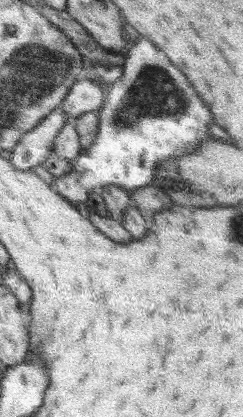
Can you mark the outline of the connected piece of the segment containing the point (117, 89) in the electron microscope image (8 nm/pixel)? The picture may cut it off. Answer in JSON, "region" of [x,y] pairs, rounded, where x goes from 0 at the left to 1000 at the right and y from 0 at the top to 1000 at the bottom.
{"region":[[[543,86],[535,103],[502,182],[449,206],[440,245],[407,269],[416,312],[403,338],[387,350],[354,355],[346,369],[305,386],[296,417],[230,429],[239,460],[313,494],[321,487],[370,489],[370,465],[444,444],[477,444],[531,460],[617,444],[642,420],[642,400],[675,381],[790,367],[807,348],[868,324],[852,300],[881,293],[872,269],[807,230],[757,177],[609,91]]]}

